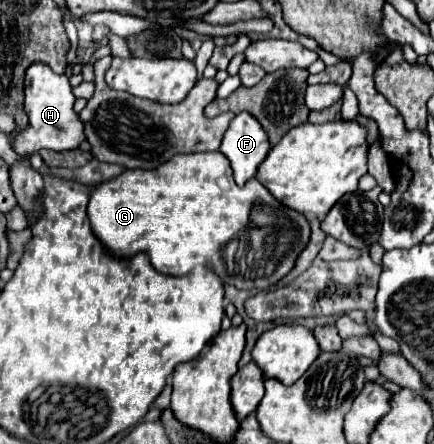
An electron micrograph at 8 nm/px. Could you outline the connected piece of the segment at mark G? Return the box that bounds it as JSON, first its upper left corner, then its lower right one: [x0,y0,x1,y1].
[89,152,311,290]

